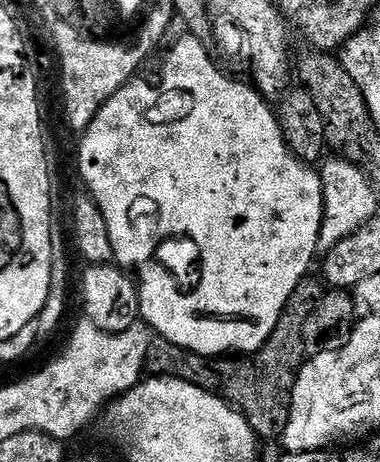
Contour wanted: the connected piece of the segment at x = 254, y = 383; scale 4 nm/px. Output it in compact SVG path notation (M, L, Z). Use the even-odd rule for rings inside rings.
M304 280L300 281L292 292L291 303L284 308L284 313L280 316L280 321L276 324L270 339L251 355L225 355L213 359L176 345L176 353L180 353L184 367L180 371L172 371L172 377L202 387L217 397L226 393L230 395L230 399L236 399L242 407L244 403L240 399L292 399L300 368L306 360L304 351L306 319L310 319L314 307L318 307L320 302L308 299L312 297L304 297Z

